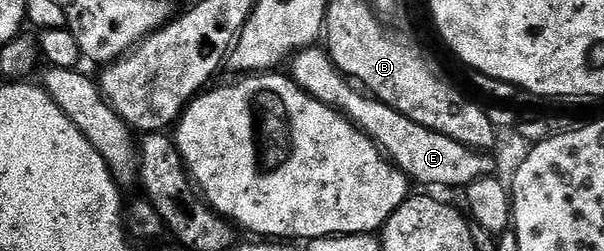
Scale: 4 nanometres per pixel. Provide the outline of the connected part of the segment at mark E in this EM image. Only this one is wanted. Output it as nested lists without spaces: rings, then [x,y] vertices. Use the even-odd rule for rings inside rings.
[[[308,48],[300,50],[290,59],[290,77],[312,98],[321,104],[338,110],[348,122],[354,124],[362,134],[367,135],[400,175],[412,178],[423,186],[472,186],[479,178],[485,178],[496,173],[495,162],[485,152],[468,149],[467,146],[441,136],[441,132],[433,132],[413,120],[409,116],[401,116],[393,108],[389,108],[378,98],[372,98],[360,92],[344,75],[339,73],[337,67],[323,48]]]

